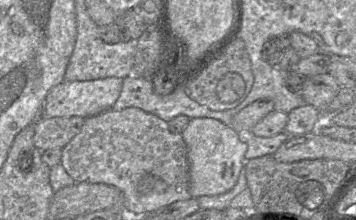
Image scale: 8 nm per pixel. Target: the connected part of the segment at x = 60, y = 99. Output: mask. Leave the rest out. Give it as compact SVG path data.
M117 77L63 81L48 91L43 104L43 118L88 118L111 109L120 95L122 84L123 79Z

